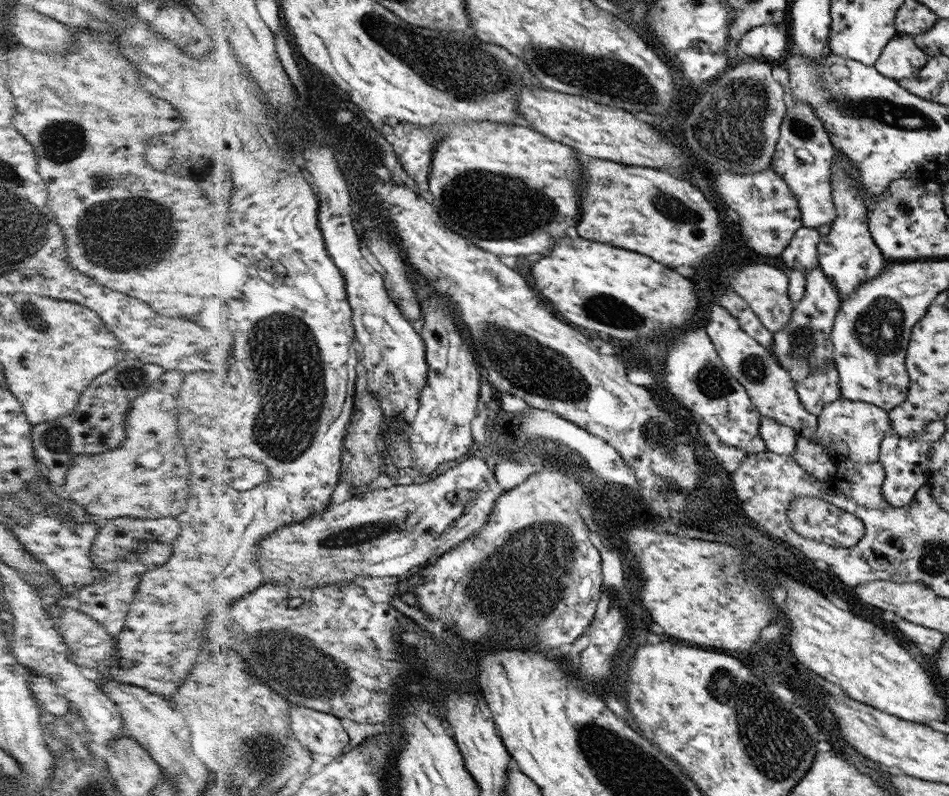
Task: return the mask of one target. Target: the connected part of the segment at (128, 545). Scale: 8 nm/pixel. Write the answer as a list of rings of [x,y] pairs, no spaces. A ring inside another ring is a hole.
[[[120,516],[103,521],[95,536],[90,558],[96,568],[105,572],[94,584],[80,589],[74,603],[76,609],[90,616],[116,638],[126,625],[130,604],[137,593],[141,576],[151,568],[164,564],[173,551],[179,530],[176,517],[144,519]],[[146,545],[146,548],[143,546]]]

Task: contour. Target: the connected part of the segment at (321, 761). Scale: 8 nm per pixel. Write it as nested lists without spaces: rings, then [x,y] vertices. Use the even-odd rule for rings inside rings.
[[[293,704],[291,714],[293,736],[302,741],[314,758],[309,774],[319,773],[327,764],[348,752],[346,748],[352,740],[340,722],[342,718],[299,704]]]

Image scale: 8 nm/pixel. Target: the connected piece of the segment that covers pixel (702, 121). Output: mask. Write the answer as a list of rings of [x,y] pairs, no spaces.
[[[753,56],[739,57],[737,64],[728,66],[720,74],[720,80],[714,80],[706,88],[706,92],[702,92],[698,102],[688,110],[686,118],[682,120],[682,138],[690,152],[694,152],[694,156],[705,162],[705,165],[710,164],[738,175],[760,173],[770,168],[777,145],[781,141],[782,120],[788,115],[788,108],[784,103],[786,91],[772,77],[774,64],[756,60]]]

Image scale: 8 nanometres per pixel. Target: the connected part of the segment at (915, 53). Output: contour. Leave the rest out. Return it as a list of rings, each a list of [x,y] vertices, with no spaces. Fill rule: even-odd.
[[[897,33],[886,44],[873,67],[894,80],[914,78],[928,63],[928,58],[929,56],[914,43],[913,35]]]

